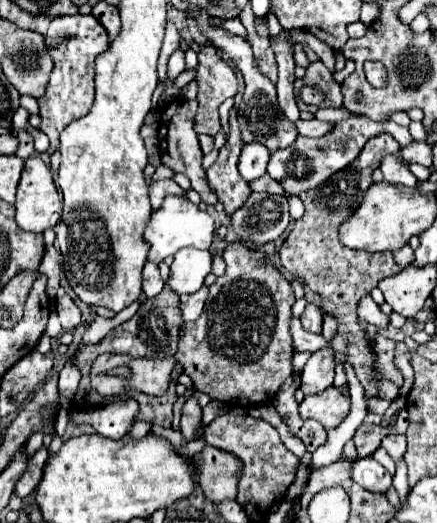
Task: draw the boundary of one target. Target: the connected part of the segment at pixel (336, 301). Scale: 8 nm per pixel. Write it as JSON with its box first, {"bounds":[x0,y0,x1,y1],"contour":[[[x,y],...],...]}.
{"bounds":[280,133,402,395],"contour":[[[380,133],[372,139],[368,139],[366,147],[358,155],[356,161],[352,161],[348,167],[332,175],[324,185],[304,191],[300,195],[306,213],[302,219],[294,223],[294,229],[286,237],[280,249],[280,261],[286,271],[290,271],[296,279],[300,279],[304,285],[308,285],[314,293],[322,297],[322,307],[326,313],[332,313],[338,321],[338,333],[330,341],[330,347],[334,349],[336,361],[350,361],[356,377],[360,379],[366,395],[378,395],[376,383],[372,381],[372,359],[368,349],[368,339],[362,333],[362,327],[356,323],[356,307],[358,301],[368,295],[384,277],[396,275],[402,271],[400,265],[394,263],[394,257],[390,251],[384,253],[368,253],[368,251],[356,251],[348,249],[338,241],[338,225],[350,217],[356,207],[360,205],[366,189],[372,185],[372,171],[380,167],[380,161],[386,155],[398,153],[400,143],[388,135]]]}

